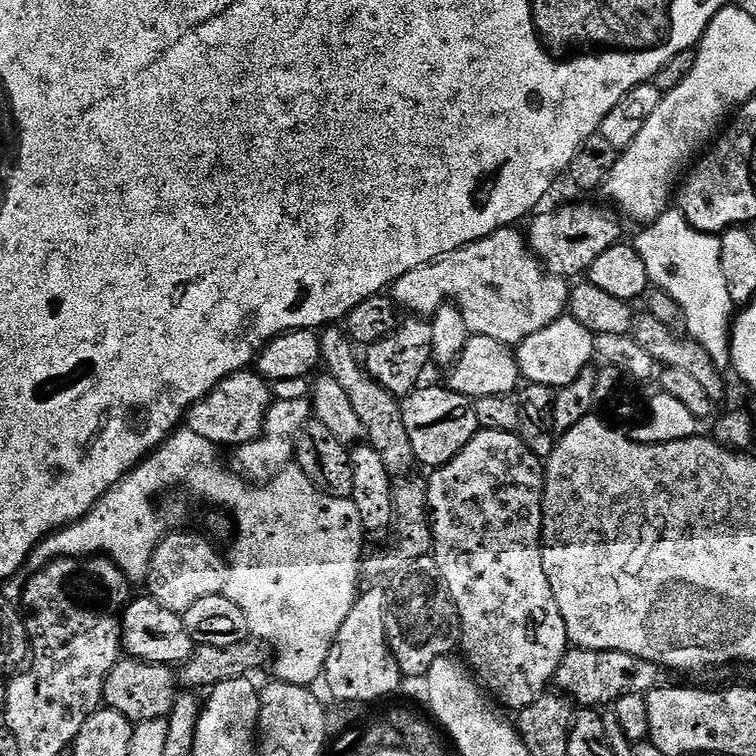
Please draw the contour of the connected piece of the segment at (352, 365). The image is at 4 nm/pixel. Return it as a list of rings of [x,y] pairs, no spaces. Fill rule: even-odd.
[[[325,327],[319,337],[322,346],[321,361],[325,364],[329,376],[336,380],[342,390],[345,390],[346,394],[349,395],[350,402],[353,403],[354,410],[357,411],[358,418],[362,421],[367,443],[382,458],[386,472],[394,480],[409,477],[413,473],[411,470],[412,466],[416,464],[416,459],[405,422],[402,420],[399,399],[383,390],[382,386],[378,386],[370,378],[363,363],[359,360],[358,354],[356,356],[354,352],[356,350],[352,341],[341,327]]]

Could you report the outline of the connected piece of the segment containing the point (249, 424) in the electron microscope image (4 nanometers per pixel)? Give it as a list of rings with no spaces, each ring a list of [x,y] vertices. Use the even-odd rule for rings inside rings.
[[[252,370],[227,376],[206,398],[188,411],[186,426],[219,447],[237,448],[262,437],[264,418],[274,399],[271,385]]]

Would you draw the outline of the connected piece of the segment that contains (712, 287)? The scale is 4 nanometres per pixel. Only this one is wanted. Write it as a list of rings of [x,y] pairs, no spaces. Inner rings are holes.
[[[679,210],[663,212],[647,228],[648,252],[646,248],[644,261],[649,281],[678,302],[683,327],[688,327],[687,335],[700,343],[717,368],[727,369],[732,363],[730,329],[734,323],[734,305],[730,290],[726,290],[726,278],[722,278],[719,235],[690,226]]]

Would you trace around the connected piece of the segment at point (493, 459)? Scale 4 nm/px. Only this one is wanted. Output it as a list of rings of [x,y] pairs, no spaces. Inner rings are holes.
[[[483,429],[477,431],[474,438],[450,462],[435,469],[427,477],[428,485],[428,519],[432,526],[432,550],[430,560],[433,560],[434,571],[442,585],[443,591],[452,599],[456,607],[456,616],[460,619],[460,648],[464,651],[462,660],[470,669],[471,675],[482,685],[483,691],[497,705],[505,704],[508,708],[519,710],[530,706],[540,696],[545,695],[547,684],[553,683],[558,666],[564,655],[568,653],[570,641],[566,622],[562,622],[562,610],[558,610],[558,602],[554,602],[554,590],[550,590],[550,578],[546,578],[544,569],[544,464],[542,460],[527,449],[520,441],[516,432],[499,432]]]

